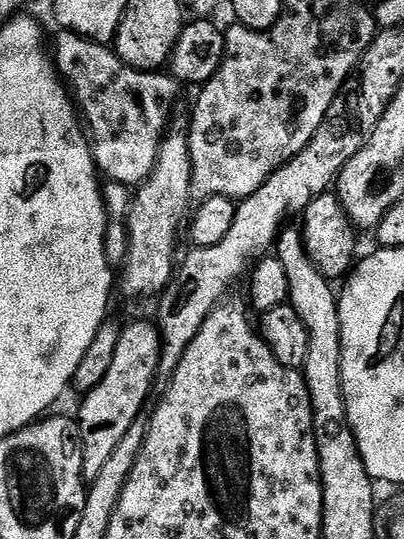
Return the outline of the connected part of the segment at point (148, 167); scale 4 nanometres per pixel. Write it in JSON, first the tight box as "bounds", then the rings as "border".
{"bounds":[53,33,180,188],"border":[[[70,33],[56,37],[53,62],[81,116],[100,176],[138,188],[153,173],[180,84],[167,73],[135,71],[125,66],[110,46]]]}

